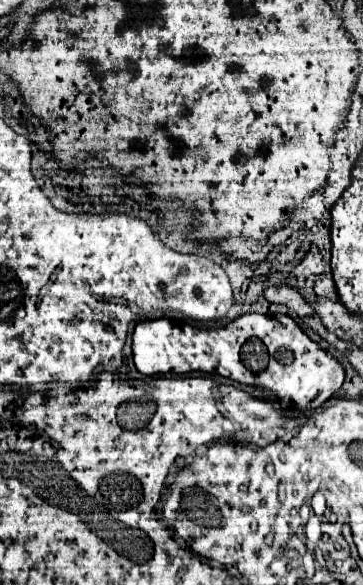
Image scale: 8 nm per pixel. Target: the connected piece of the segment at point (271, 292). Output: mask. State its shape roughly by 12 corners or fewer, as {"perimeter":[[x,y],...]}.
{"perimeter":[[267,287],[269,303],[287,305],[299,317],[313,315],[295,287]]}

